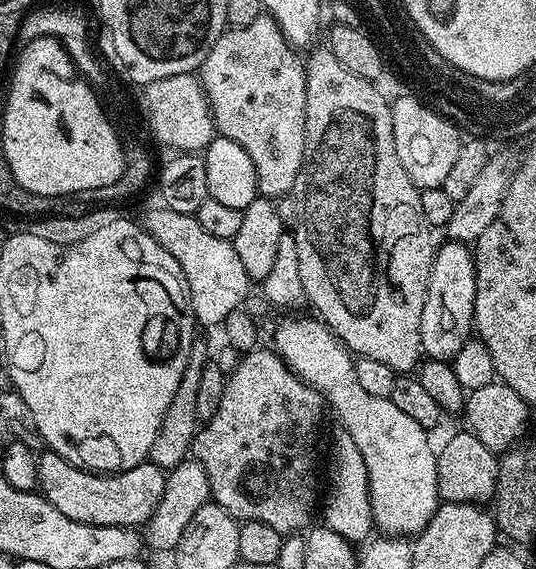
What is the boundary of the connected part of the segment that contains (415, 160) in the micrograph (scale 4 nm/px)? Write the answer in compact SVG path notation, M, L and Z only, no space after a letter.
M412 93L402 95L391 106L391 129L395 133L395 153L399 153L399 165L407 169L407 177L411 177L417 188L441 187L443 181L447 181L447 172L459 158L462 132L452 120L433 111Z

